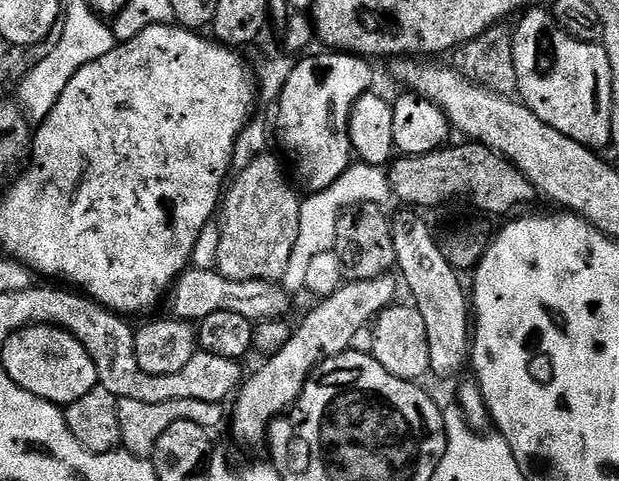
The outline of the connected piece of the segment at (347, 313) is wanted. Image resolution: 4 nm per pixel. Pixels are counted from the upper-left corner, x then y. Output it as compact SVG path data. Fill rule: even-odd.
M384 275L368 281L347 281L335 294L322 298L307 313L307 318L300 323L286 338L276 353L268 356L264 365L255 374L242 382L235 401L235 414L230 414L231 433L243 445L259 445L267 437L267 428L274 417L279 417L287 408L294 406L303 394L305 383L319 364L331 357L348 352L355 341L355 336L363 328L370 326L379 314L396 304L395 297L401 293L401 285L391 275Z

